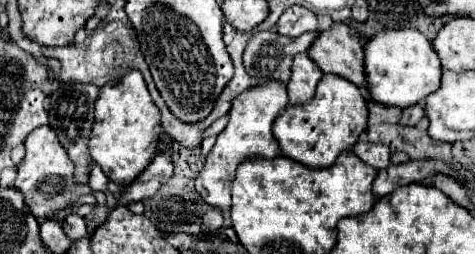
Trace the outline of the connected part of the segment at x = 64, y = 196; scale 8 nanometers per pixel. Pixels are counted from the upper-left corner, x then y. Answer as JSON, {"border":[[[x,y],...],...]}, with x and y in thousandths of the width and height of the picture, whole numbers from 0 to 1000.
{"border":[[[84,496],[76,504],[51,559],[55,614],[38,646],[38,693],[34,693],[34,740],[51,764],[51,795],[59,803],[63,835],[76,866],[93,866],[118,827],[131,827],[135,811],[164,803],[177,772],[198,772],[198,748],[185,717],[168,724],[160,717],[160,646],[143,622],[143,598],[118,543],[118,520],[109,496]]]}

